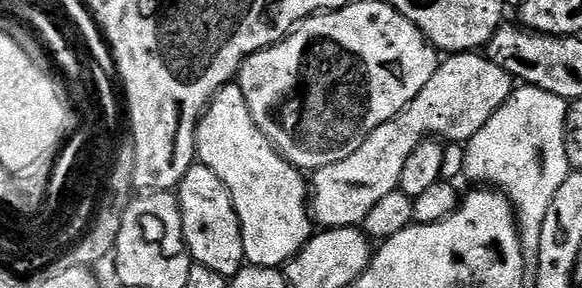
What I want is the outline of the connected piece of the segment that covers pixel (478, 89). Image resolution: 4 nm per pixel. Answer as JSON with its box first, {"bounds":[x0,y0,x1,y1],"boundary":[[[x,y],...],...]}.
{"bounds":[309,52,513,229],"boundary":[[[482,52],[452,53],[440,60],[439,69],[421,87],[421,95],[413,99],[389,123],[381,123],[349,159],[314,170],[309,177],[311,219],[323,229],[349,229],[362,226],[365,215],[389,191],[398,189],[405,162],[422,141],[442,139],[466,143],[489,123],[493,111],[509,99],[513,88],[511,74]]]}

